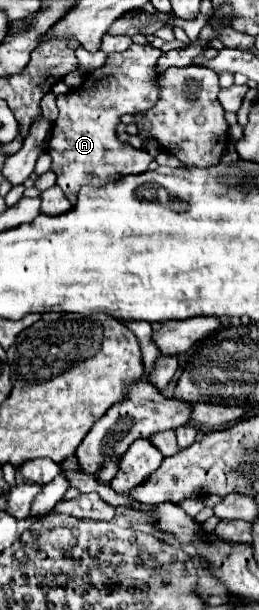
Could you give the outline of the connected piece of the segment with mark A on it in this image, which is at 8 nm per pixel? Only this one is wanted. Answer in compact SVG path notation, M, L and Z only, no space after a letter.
M132 44L128 50L118 52L118 54L110 54L106 64L96 68L94 72L90 72L86 76L86 80L82 82L80 88L70 90L68 94L62 94L56 98L58 102L58 120L54 122L54 130L52 136L48 140L48 154L52 156L52 170L56 172L58 180L56 184L62 188L62 192L66 194L66 198L74 204L76 202L76 194L80 190L80 186L84 184L92 184L92 186L104 186L114 178L116 172L122 174L138 174L138 172L146 172L148 164L152 162L151 155L143 149L134 149L130 144L124 144L118 140L116 134L116 126L120 124L120 118L128 112L146 112L148 108L152 108L158 102L158 58L162 56L162 50L146 44Z

